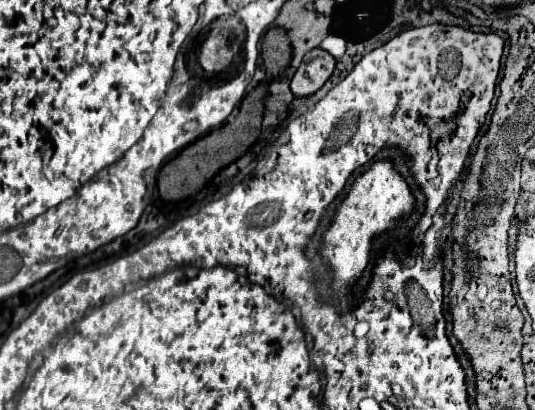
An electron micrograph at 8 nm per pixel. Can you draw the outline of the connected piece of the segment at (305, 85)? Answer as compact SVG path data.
M316 47L308 51L290 81L290 89L294 97L314 95L330 79L334 65L336 65L336 59L328 55L324 49Z

